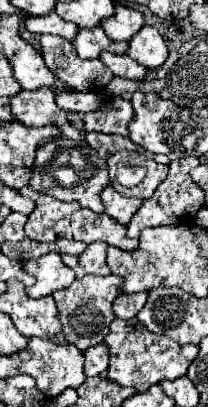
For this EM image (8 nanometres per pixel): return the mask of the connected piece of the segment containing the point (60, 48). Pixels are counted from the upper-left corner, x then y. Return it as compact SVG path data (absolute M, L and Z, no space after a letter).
M59 35L41 37L41 55L51 73L75 91L101 91L113 79L99 59L79 59L71 41Z

